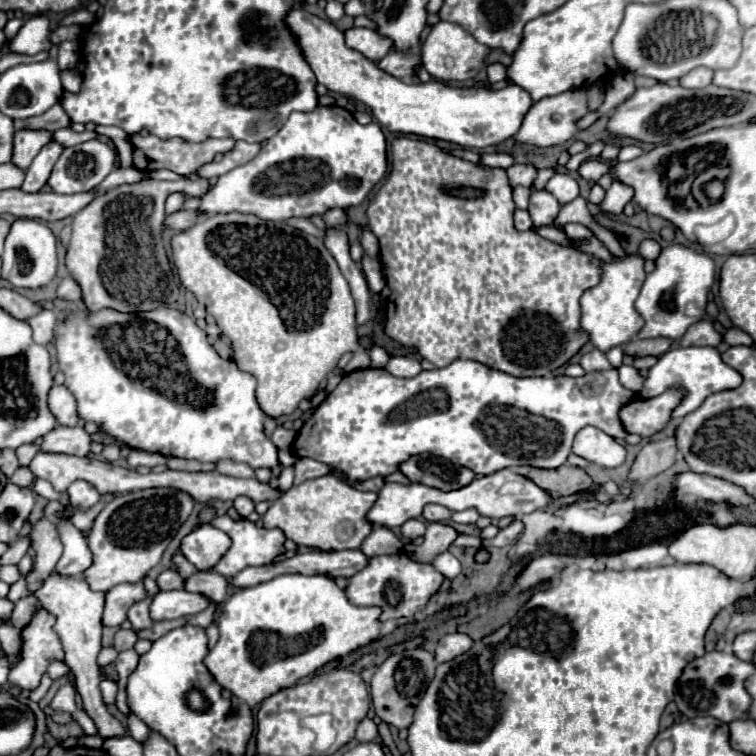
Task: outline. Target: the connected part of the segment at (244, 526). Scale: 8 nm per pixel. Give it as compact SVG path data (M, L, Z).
M218 516L212 520L212 526L216 526L218 530L226 532L230 538L232 538L232 546L228 548L228 552L218 560L218 564L206 572L218 572L222 574L224 578L232 578L234 574L238 574L240 570L244 570L246 566L262 566L262 564L270 564L274 562L276 556L284 554L284 542L286 542L286 536L280 528L272 528L272 530L266 530L266 528L258 528L254 522L248 522L248 520L232 520L230 516Z

